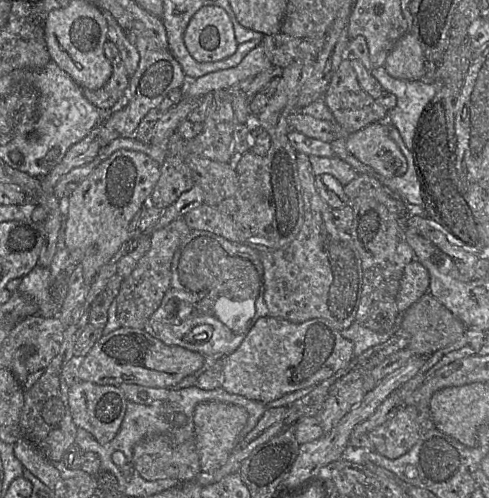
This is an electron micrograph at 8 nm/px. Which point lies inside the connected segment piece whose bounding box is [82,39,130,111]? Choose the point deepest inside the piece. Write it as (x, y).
(111, 95)

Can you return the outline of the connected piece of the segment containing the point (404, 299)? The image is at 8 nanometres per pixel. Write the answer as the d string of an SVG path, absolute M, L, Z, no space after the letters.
M417 260L409 262L403 271L396 296L397 309L403 313L429 292L430 277L427 269Z

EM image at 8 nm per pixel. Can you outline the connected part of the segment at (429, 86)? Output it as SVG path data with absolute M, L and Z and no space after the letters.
M384 66L371 70L383 90L393 93L397 98L396 106L389 111L387 120L394 125L406 147L411 151L411 136L425 106L436 94L433 82L411 81L390 76Z

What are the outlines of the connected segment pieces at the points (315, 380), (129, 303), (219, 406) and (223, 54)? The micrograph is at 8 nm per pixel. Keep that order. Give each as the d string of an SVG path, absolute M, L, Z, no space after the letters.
M264 316L255 322L239 347L223 358L222 388L268 404L286 394L315 387L345 368L353 358L353 343L325 319L294 323Z
M180 217L152 233L150 249L138 261L131 274L123 278L115 298L121 326L143 329L149 317L158 309L170 286L174 254L190 231L184 218Z
M201 402L194 410L194 440L203 472L211 472L228 460L240 441L240 434L248 420L245 408L223 402Z
M207 5L191 18L184 42L190 55L198 62L217 62L232 56L238 43L233 23L220 6Z

